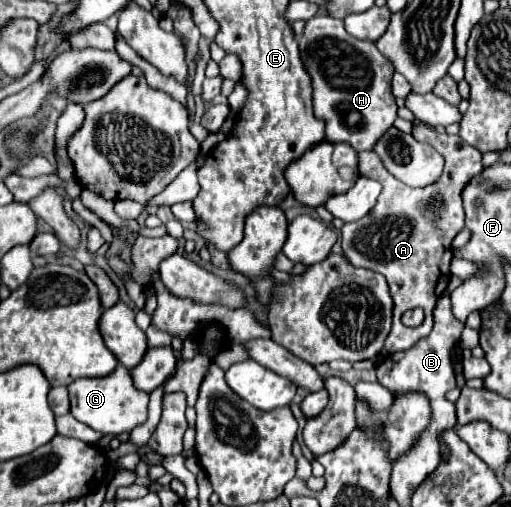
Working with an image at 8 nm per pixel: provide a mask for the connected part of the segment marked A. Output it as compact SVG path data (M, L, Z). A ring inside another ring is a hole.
M424 123L414 125L412 133L416 139L432 145L446 159L444 177L436 185L412 189L396 181L374 151L360 152L360 175L378 181L382 185L382 193L378 197L378 203L366 217L342 227L342 249L350 263L382 273L390 285L390 295L394 299L394 321L382 349L384 355L410 349L418 339L426 337L432 331L432 309L450 279L450 243L464 227L460 189L464 189L466 181L480 173L480 169L476 171L476 163L480 163L480 153L476 155L476 149L472 149L472 145L466 145L458 135L438 133L434 127L428 127ZM414 307L424 309L424 323L420 327L406 327L400 317L404 311Z

